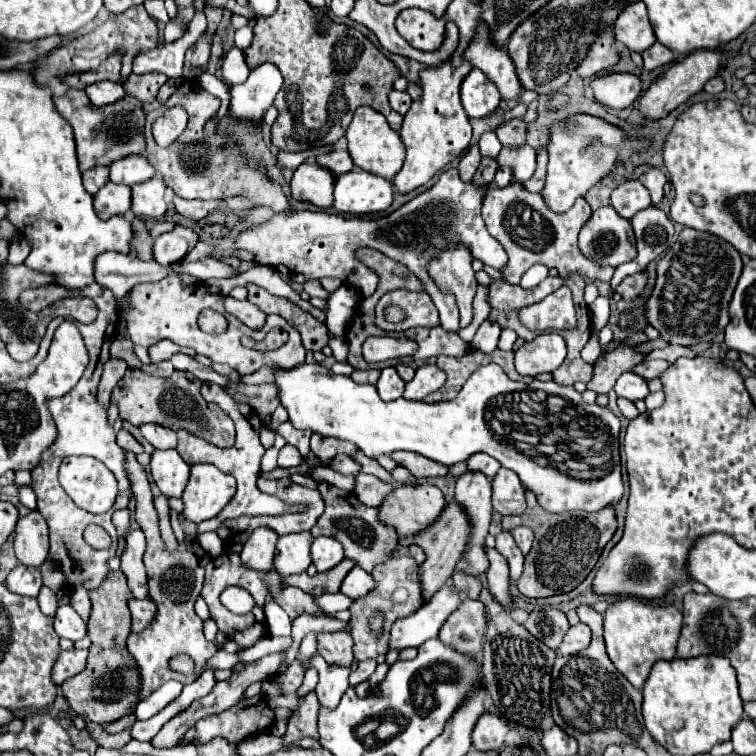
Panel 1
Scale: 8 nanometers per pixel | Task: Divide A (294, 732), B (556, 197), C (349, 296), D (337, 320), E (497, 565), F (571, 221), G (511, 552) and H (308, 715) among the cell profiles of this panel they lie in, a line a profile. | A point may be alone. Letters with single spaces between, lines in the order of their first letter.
A H
B
C D
E
F
G

